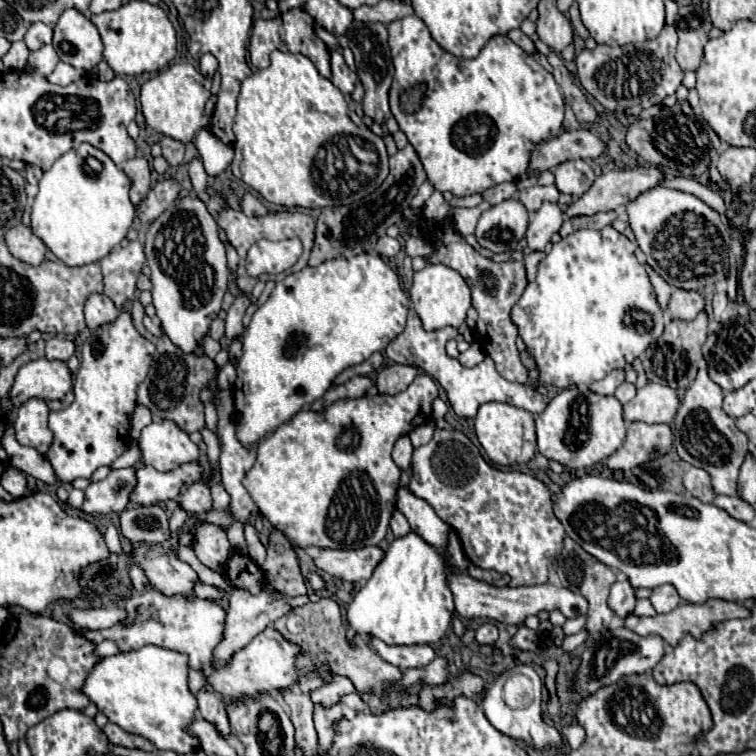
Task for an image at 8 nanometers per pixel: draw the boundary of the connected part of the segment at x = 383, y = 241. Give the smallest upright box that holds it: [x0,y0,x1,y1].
[375,235,401,257]

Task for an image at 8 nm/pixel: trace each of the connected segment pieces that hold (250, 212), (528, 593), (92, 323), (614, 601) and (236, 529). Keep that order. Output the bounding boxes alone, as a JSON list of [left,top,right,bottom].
[[239,193,269,217],[449,573,587,625],[85,293,119,329],[609,581,635,617],[227,521,248,555]]

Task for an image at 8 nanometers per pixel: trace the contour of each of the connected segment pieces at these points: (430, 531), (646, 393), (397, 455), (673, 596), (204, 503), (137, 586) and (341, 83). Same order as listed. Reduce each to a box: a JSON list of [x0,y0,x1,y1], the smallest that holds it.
[[397,487,449,551],[623,383,679,423],[393,435,413,469],[651,583,683,613],[179,481,211,515],[128,563,149,593],[331,51,357,93]]

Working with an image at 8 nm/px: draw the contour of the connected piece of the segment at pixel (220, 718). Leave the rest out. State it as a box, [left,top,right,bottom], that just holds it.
[197,689,231,737]

